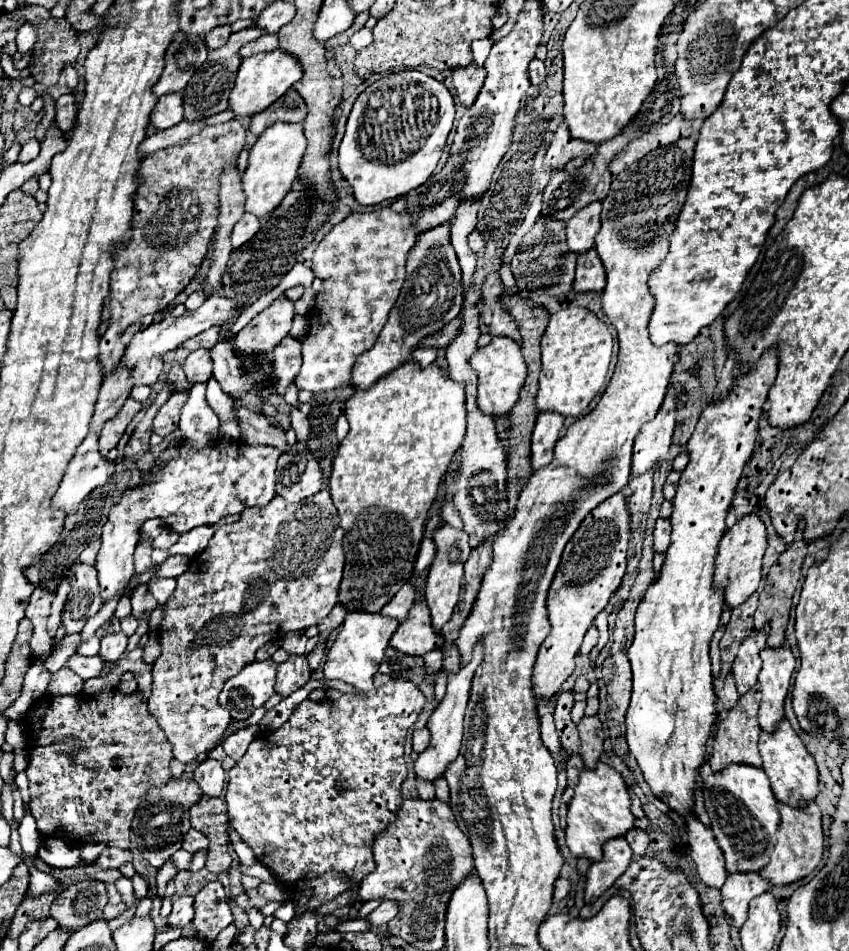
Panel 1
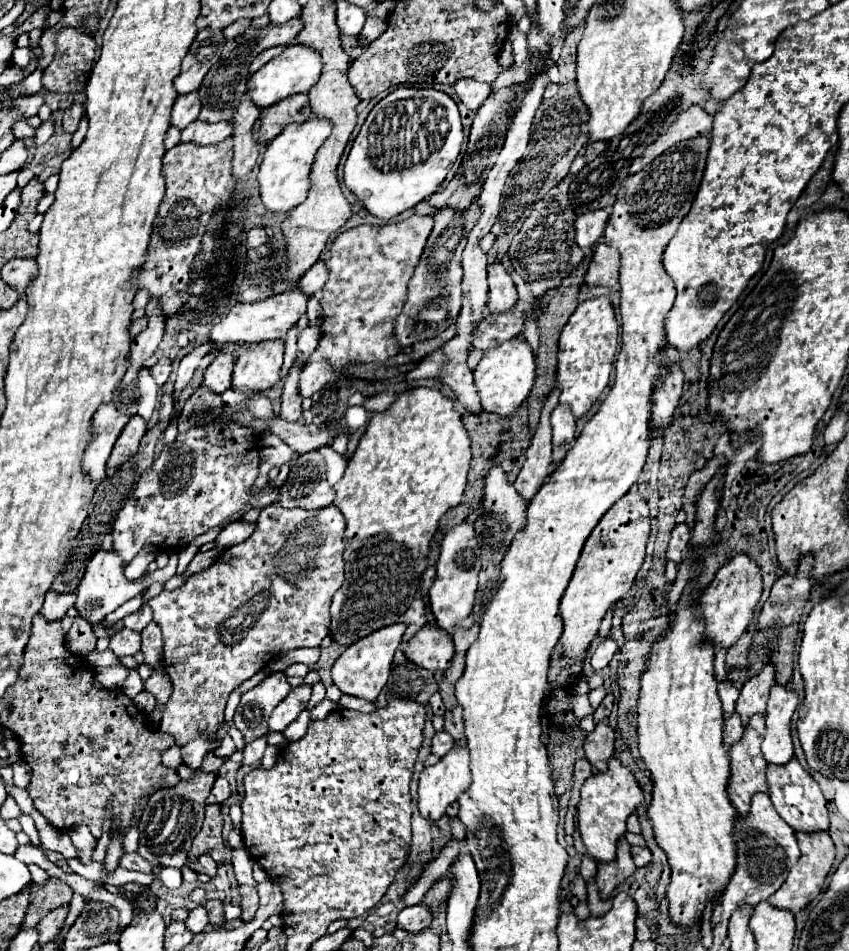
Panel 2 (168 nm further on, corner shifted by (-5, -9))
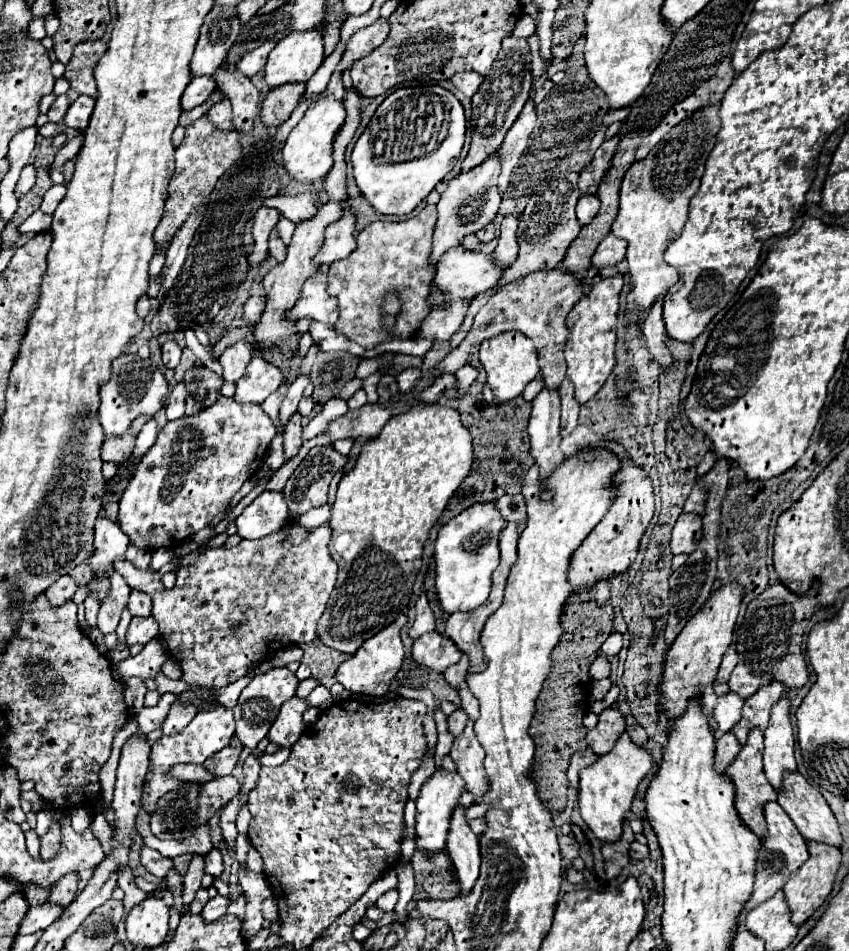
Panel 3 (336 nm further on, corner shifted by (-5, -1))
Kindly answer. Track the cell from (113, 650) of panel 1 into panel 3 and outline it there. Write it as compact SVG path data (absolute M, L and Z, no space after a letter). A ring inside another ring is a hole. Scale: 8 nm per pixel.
M154 616L132 618L130 628L126 632L126 642L128 644L148 644L158 634L160 634L160 630L158 630L158 622L154 620Z

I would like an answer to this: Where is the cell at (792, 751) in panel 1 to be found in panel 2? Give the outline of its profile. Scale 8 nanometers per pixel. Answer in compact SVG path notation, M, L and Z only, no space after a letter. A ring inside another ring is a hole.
M794 756L786 764L768 764L768 792L772 798L772 804L776 812L794 828L794 830L804 830L804 832L814 832L814 830L828 830L828 810L826 810L826 800L822 796L822 790L818 782L802 768L798 758Z

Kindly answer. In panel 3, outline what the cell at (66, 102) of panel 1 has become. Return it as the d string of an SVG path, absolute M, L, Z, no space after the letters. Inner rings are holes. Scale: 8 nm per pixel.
M80 96L80 98L78 98L76 102L72 102L72 106L68 108L68 114L66 114L66 118L64 118L64 124L66 124L68 128L74 128L74 130L84 132L84 130L88 128L92 110L94 110L94 98L90 98L90 96Z

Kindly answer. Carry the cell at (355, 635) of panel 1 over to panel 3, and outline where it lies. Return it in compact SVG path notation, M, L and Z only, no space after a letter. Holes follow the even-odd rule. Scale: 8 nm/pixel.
M398 616L398 620L394 624L390 624L386 630L378 632L374 638L366 640L366 644L362 644L362 648L348 658L346 662L340 664L336 678L338 682L356 694L368 694L368 696L384 696L390 688L390 682L396 678L402 660L404 660L404 648L402 648L402 640L400 640L400 628L406 624L406 616Z

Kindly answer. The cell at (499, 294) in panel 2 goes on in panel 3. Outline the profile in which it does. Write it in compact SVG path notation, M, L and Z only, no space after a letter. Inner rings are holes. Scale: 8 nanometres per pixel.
M512 214L504 216L498 246L494 250L494 258L496 258L498 264L512 266L512 262L516 262L516 256L518 256L516 230L518 230L518 216L512 216Z

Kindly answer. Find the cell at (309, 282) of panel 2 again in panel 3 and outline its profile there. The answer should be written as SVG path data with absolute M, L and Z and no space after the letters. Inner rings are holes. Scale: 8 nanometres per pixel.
M346 202L342 204L342 218L330 224L324 232L324 244L316 254L316 262L332 264L336 260L348 258L356 248L356 212Z

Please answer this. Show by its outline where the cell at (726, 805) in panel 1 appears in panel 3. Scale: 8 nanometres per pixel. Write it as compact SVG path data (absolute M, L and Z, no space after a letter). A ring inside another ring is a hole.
M768 802L764 806L764 812L766 812L766 822L768 822L768 836L762 840L762 848L758 852L754 892L752 892L752 898L746 902L742 916L748 910L752 910L754 906L758 906L764 900L768 900L770 896L774 896L778 890L782 890L784 884L792 878L792 874L796 870L800 870L800 866L808 858L806 840L802 840L802 834L794 828L794 822L790 820L790 816L786 816L786 812L782 812L782 806L778 802Z

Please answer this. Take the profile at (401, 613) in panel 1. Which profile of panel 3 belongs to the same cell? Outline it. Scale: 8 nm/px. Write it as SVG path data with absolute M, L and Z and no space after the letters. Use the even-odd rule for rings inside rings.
M422 594L418 598L418 602L416 602L416 620L410 626L408 634L410 634L412 640L416 640L416 638L420 638L422 634L426 634L430 630L436 630L436 620L434 620L432 608L430 608L430 604L426 600L426 594Z

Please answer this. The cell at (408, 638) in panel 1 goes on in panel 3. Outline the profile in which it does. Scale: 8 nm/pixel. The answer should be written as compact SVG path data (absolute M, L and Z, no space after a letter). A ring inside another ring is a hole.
M428 632L414 640L412 658L434 672L444 672L448 666L456 664L460 656L462 652L456 648L456 644L438 632Z

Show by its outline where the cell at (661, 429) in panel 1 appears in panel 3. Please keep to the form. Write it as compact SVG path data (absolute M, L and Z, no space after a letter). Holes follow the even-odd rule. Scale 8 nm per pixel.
M658 298L654 302L654 308L650 308L646 320L642 322L642 334L646 338L648 350L654 356L654 360L658 364L662 364L666 370L674 368L672 356L664 344L666 338L666 328L664 328L664 320L662 320L662 298Z

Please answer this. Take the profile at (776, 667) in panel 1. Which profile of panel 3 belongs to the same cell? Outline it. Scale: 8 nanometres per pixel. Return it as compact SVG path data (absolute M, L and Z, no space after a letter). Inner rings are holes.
M782 698L774 704L770 724L764 730L764 774L776 792L782 790L784 772L796 770L794 730L790 724L790 700Z

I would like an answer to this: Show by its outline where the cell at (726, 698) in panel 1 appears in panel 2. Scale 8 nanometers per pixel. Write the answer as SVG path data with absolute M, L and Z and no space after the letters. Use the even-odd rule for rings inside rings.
M734 712L734 714L724 722L724 744L726 744L726 746L732 746L734 742L738 742L738 738L742 738L742 732L744 732L742 720L740 720L740 716Z

